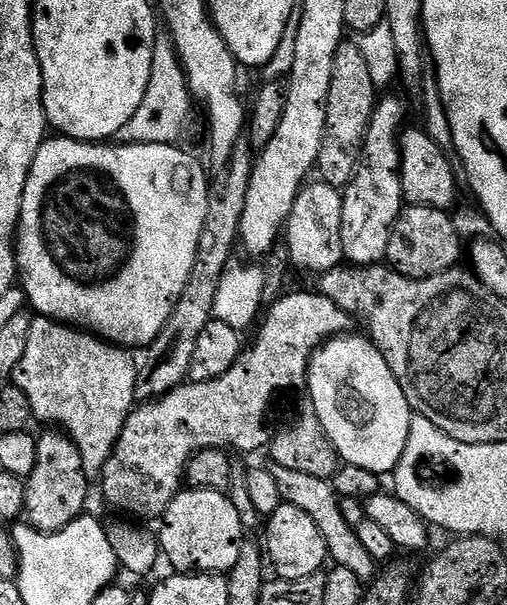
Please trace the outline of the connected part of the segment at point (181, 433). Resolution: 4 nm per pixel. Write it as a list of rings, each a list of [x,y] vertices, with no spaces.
[[[302,290],[299,294],[287,293],[279,298],[277,302],[265,311],[264,317],[261,319],[260,325],[257,327],[258,339],[254,343],[247,345],[243,349],[242,355],[236,360],[234,367],[224,376],[220,376],[216,380],[208,380],[207,382],[192,382],[187,381],[185,384],[178,386],[172,392],[163,394],[157,400],[151,400],[145,404],[139,405],[131,410],[130,415],[126,418],[124,428],[120,432],[120,436],[116,440],[116,448],[112,452],[112,456],[108,456],[108,464],[104,464],[100,475],[102,481],[102,494],[106,497],[106,502],[114,510],[123,510],[123,515],[129,516],[134,520],[146,520],[142,518],[161,519],[166,513],[168,504],[172,504],[172,500],[178,494],[179,490],[183,489],[184,479],[186,477],[186,466],[190,463],[190,458],[194,453],[200,450],[213,450],[215,448],[229,448],[231,451],[237,452],[243,456],[251,456],[258,449],[269,447],[272,437],[271,431],[266,431],[266,413],[270,410],[270,401],[274,398],[274,393],[277,390],[290,390],[293,386],[306,386],[306,375],[310,373],[310,357],[314,355],[315,350],[322,345],[324,340],[329,340],[335,336],[342,336],[347,333],[346,330],[352,323],[352,316],[348,312],[344,312],[344,308],[340,308],[336,304],[332,304],[332,300],[328,300],[323,294]]]

